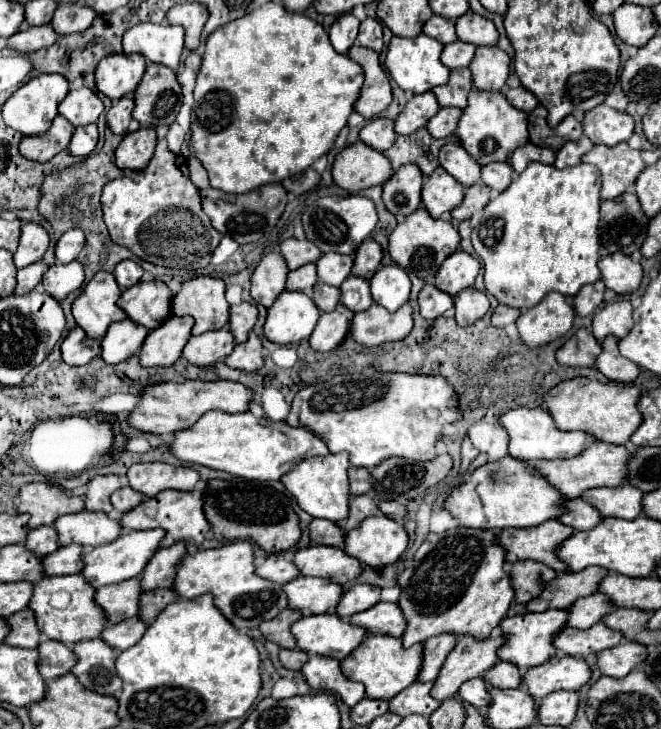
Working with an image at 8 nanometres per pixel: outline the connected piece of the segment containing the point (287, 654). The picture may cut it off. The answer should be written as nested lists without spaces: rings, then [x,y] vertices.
[[[280,649],[280,661],[288,669],[302,669],[302,665],[308,661],[308,653],[300,649]]]

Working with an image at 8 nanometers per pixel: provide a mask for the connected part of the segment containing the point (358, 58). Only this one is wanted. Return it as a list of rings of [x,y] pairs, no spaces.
[[[354,45],[354,47],[350,47],[348,57],[362,65],[364,77],[366,77],[364,85],[360,89],[360,97],[354,103],[354,109],[364,119],[372,119],[376,113],[384,111],[390,105],[390,101],[392,101],[390,81],[388,81],[386,73],[380,67],[376,51],[370,51],[366,47]]]

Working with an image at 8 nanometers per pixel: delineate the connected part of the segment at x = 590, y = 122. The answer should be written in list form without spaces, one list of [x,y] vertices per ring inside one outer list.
[[[596,105],[592,111],[584,113],[582,129],[592,143],[618,145],[622,141],[630,141],[634,133],[634,119],[626,111]]]

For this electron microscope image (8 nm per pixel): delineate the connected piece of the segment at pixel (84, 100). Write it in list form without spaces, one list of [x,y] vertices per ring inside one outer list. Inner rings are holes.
[[[88,87],[70,89],[66,99],[58,105],[58,113],[62,113],[74,127],[96,123],[96,119],[102,111],[104,111],[102,101]]]

